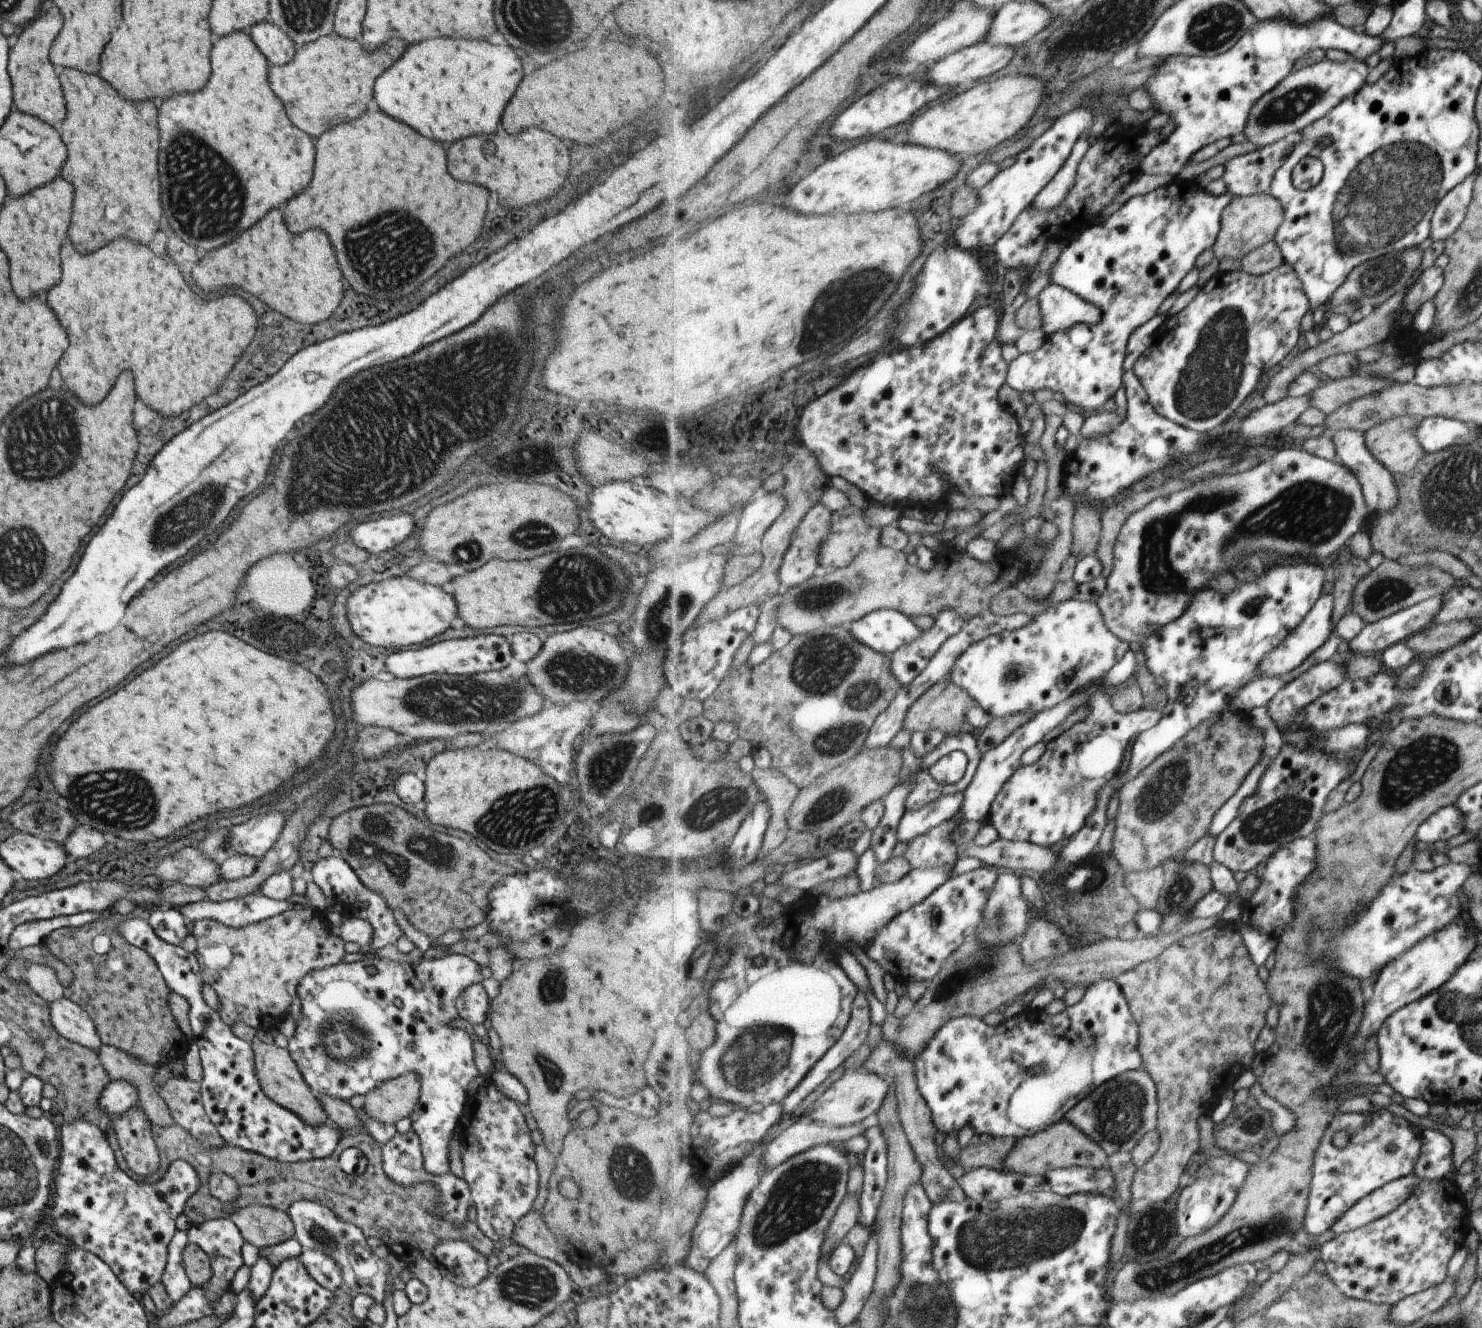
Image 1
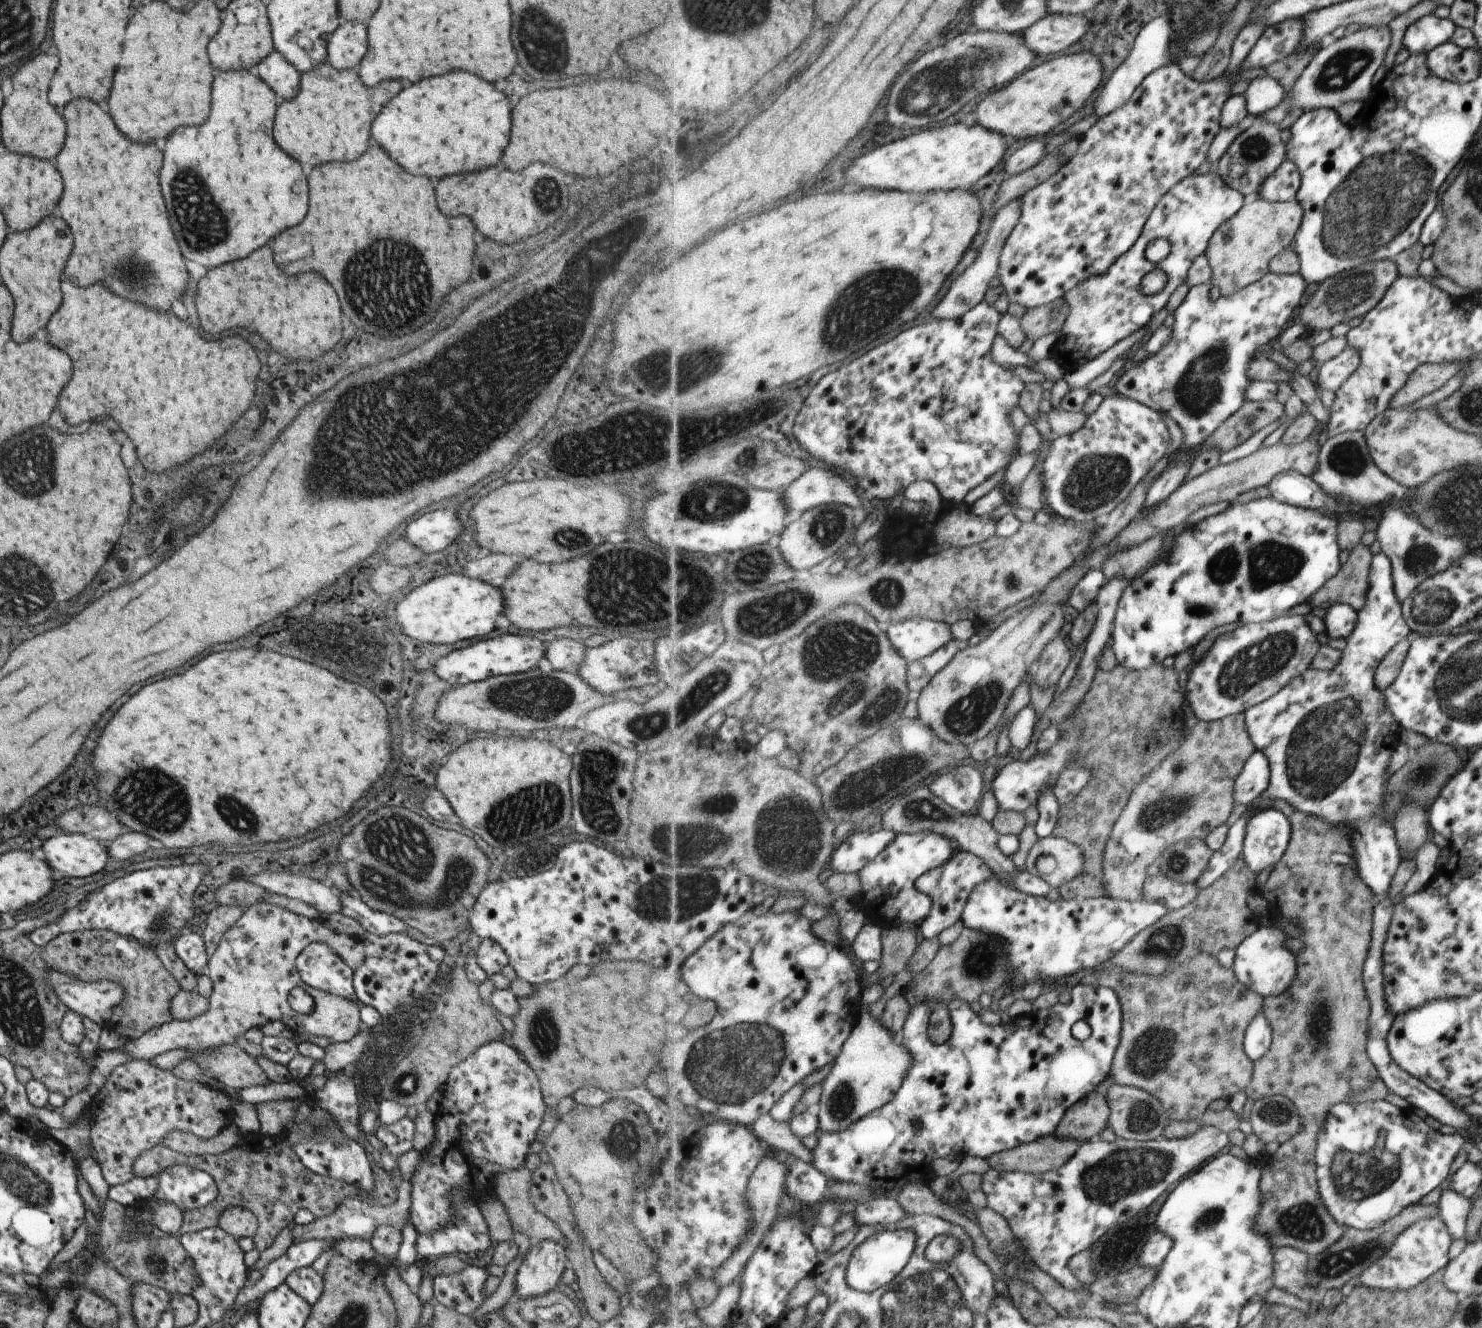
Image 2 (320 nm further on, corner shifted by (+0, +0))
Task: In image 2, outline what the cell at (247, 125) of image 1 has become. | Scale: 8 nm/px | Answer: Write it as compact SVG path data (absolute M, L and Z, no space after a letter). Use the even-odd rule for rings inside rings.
M227 72L227 74L219 74L213 80L211 86L211 112L207 116L207 120L201 126L191 126L191 128L177 128L167 140L165 140L165 148L163 148L163 166L159 170L159 186L161 186L161 194L165 200L165 208L167 208L167 218L169 218L169 226L175 234L177 246L181 250L181 254L187 260L199 262L205 268L215 268L221 266L221 262L229 262L229 260L237 260L237 258L245 258L249 256L253 250L261 248L263 244L267 244L275 234L279 234L281 230L289 228L289 226L297 226L297 222L301 222L301 218L307 212L307 184L305 184L305 176L301 174L301 168L297 162L293 162L293 158L289 158L285 152L281 152L273 138L271 138L271 122L273 122L273 114L277 108L277 98L275 94L263 84L263 81L253 72Z

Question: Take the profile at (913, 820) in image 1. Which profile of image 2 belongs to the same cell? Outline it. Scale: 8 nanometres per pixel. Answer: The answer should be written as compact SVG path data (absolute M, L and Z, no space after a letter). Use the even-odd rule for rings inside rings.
M885 828L878 829L877 831L868 831L867 829L859 830L856 834L851 835L840 844L832 855L830 868L834 873L859 873L867 865L871 864L873 860L884 853L885 850L893 844L896 838L897 833Z

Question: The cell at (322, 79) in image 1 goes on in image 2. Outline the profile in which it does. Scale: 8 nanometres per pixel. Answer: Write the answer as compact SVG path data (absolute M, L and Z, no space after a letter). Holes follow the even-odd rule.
M327 62L301 73L299 94L283 102L273 120L273 140L301 166L321 166L325 162L357 160L369 146L369 124L377 112L401 92L399 82L381 82L365 88L355 69L335 70Z

